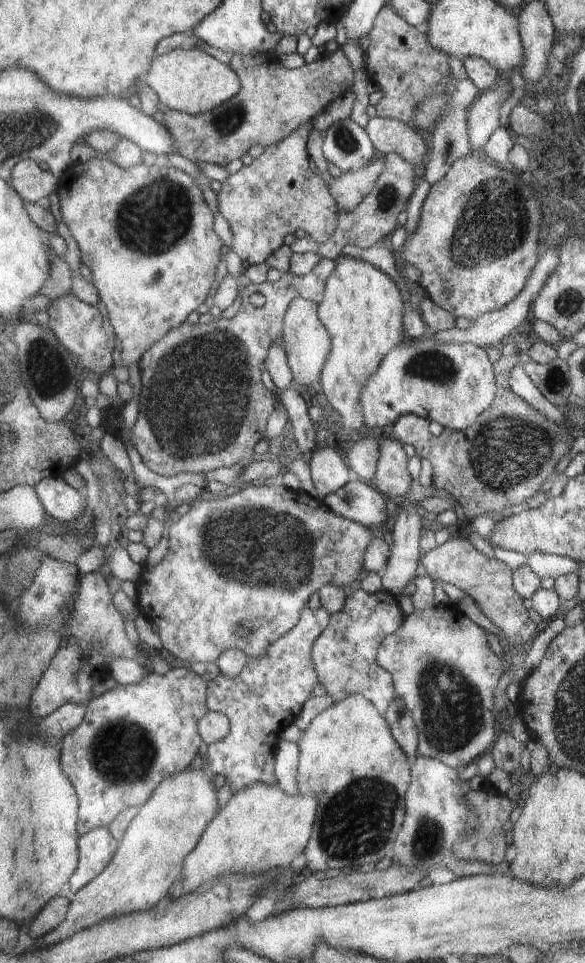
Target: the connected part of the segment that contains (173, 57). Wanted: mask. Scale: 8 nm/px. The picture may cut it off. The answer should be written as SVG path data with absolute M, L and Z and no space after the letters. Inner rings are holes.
M197 48L171 50L163 55L159 53L148 74L144 76L144 82L170 110L189 115L208 113L218 104L233 99L241 91L237 74L228 65Z

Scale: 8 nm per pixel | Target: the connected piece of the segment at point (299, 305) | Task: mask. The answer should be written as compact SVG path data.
M298 297L290 305L283 320L282 346L293 379L302 387L317 387L326 356L330 353L330 336L318 316L318 305Z

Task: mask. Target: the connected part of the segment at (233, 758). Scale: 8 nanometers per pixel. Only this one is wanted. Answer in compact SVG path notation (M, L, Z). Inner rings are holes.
M304 608L298 623L292 630L282 634L278 640L268 646L266 654L260 658L248 657L248 663L238 676L224 676L220 672L209 684L209 709L222 712L228 718L230 730L223 740L208 745L208 753L205 766L214 775L222 774L226 778L226 784L233 792L240 792L252 784L272 784L276 786L274 776L274 754L276 754L276 742L280 738L280 732L294 724L298 719L304 703L310 697L310 690L316 684L314 674L313 646L329 627L330 614L323 608Z

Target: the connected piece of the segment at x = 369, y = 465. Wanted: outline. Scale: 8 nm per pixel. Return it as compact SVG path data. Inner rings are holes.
M366 436L358 440L350 450L348 456L348 464L350 474L353 473L354 478L363 481L374 479L376 473L376 462L378 461L378 442L377 437Z

